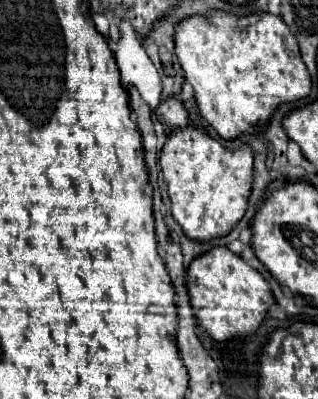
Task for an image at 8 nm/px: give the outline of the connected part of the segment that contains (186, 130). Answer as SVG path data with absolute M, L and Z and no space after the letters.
M192 125L176 127L168 133L160 151L160 167L172 203L172 217L190 239L208 241L226 235L242 219L252 187L252 149L248 143L230 151Z

